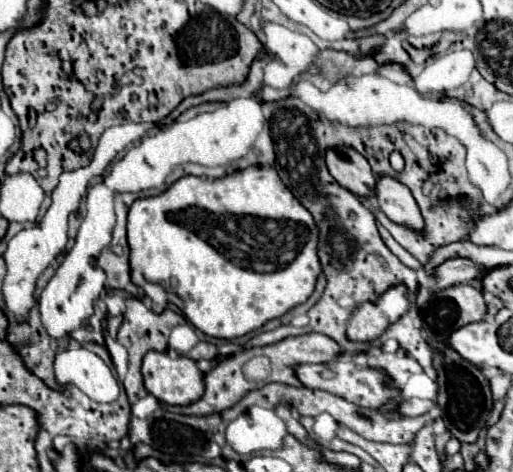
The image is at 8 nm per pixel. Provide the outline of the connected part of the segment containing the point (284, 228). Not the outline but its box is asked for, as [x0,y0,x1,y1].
[127,168,321,340]

